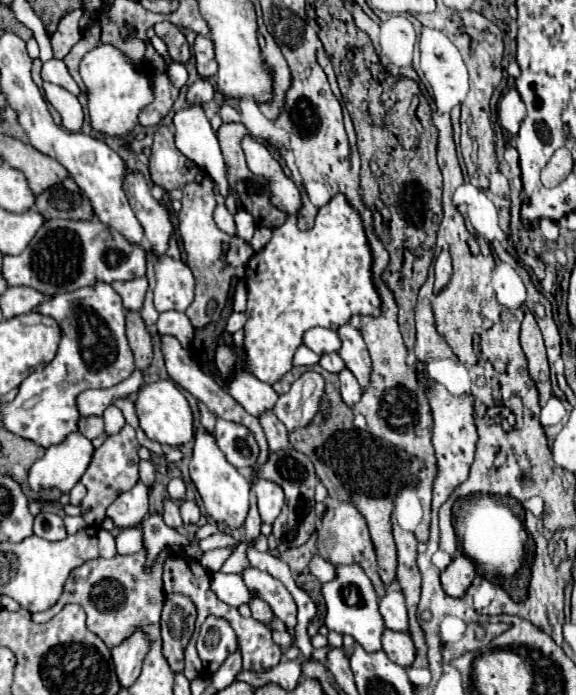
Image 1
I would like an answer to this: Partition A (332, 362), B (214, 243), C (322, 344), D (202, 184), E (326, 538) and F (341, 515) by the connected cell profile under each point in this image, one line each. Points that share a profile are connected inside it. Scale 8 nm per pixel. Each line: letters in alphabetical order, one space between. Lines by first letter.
A
B D
C
E F

